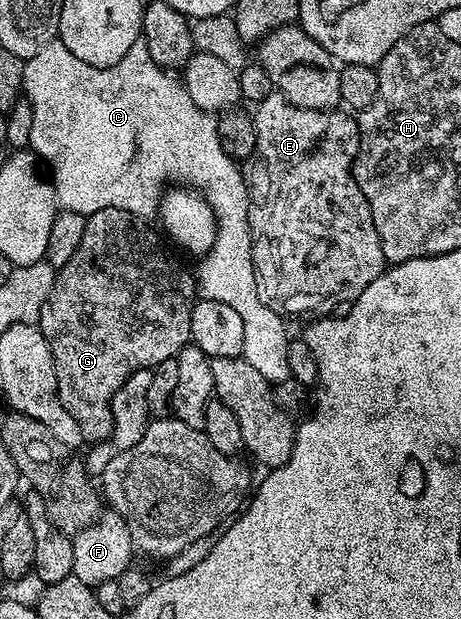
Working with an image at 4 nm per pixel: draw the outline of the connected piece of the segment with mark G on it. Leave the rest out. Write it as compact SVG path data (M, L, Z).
M100 209L96 213L92 213L84 225L84 237L80 237L80 249L76 249L76 253L72 253L72 261L68 261L68 265L64 265L55 274L52 289L44 301L42 312L38 315L36 326L38 330L44 333L48 345L52 349L52 357L56 365L58 396L64 405L64 409L68 409L68 413L72 413L72 421L76 421L76 425L80 425L83 440L90 445L103 443L112 433L114 418L112 417L110 402L114 394L120 389L120 385L124 385L124 381L128 381L128 377L132 377L140 369L145 367L153 369L160 361L175 358L179 349L191 342L192 309L196 302L195 276L192 274L191 268L189 271L180 260L173 259L170 256L169 249L162 244L163 236L157 230L154 232L149 227L150 225L147 220L140 218L139 215L133 215L124 209Z

